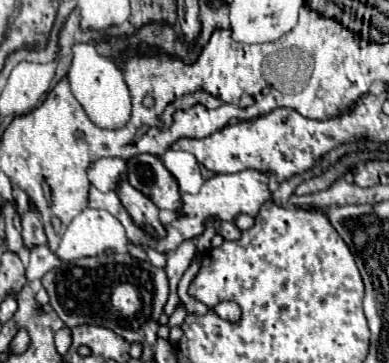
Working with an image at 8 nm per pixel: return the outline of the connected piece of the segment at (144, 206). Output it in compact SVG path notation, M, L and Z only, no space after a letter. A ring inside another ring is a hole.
M123 174L121 182L119 182L119 188L117 188L117 194L121 198L121 204L127 208L127 212L131 214L133 222L143 226L149 234L153 236L163 236L165 230L163 230L163 224L159 222L159 210L157 206L139 190L135 190L129 182L127 182L127 176Z

